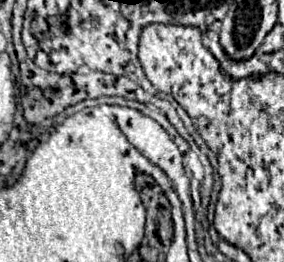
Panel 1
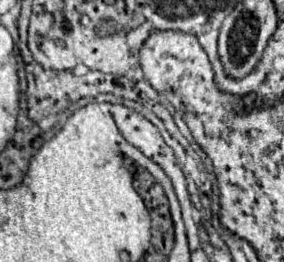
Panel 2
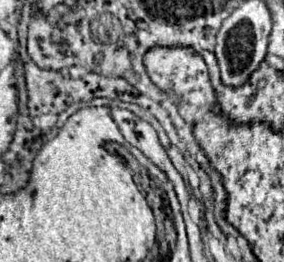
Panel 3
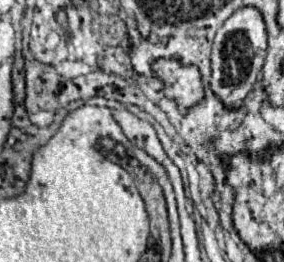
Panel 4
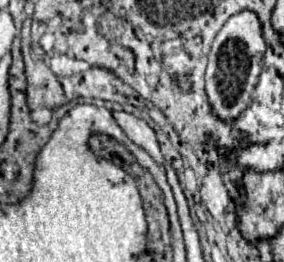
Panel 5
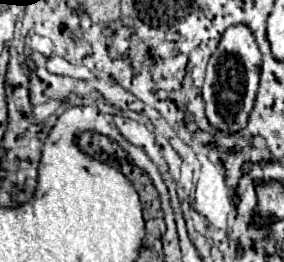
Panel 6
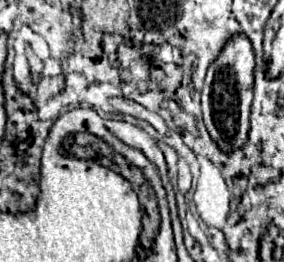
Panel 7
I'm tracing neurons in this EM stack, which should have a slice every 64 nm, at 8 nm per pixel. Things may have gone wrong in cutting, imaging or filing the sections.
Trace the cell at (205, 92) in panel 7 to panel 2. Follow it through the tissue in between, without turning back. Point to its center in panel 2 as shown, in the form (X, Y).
(245, 33)

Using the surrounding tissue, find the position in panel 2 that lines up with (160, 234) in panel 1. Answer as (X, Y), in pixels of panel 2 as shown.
(163, 236)

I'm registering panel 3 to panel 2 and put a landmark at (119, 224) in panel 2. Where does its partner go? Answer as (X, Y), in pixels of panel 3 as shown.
(123, 222)

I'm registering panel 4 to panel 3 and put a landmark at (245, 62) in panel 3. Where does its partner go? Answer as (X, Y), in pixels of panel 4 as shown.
(244, 65)

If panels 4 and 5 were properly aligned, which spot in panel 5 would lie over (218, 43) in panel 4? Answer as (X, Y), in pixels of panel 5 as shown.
(218, 41)

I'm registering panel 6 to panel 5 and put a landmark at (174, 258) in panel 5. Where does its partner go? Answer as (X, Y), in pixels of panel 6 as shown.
(171, 259)

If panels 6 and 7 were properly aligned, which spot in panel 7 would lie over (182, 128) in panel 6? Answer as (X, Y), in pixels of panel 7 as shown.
(185, 129)

